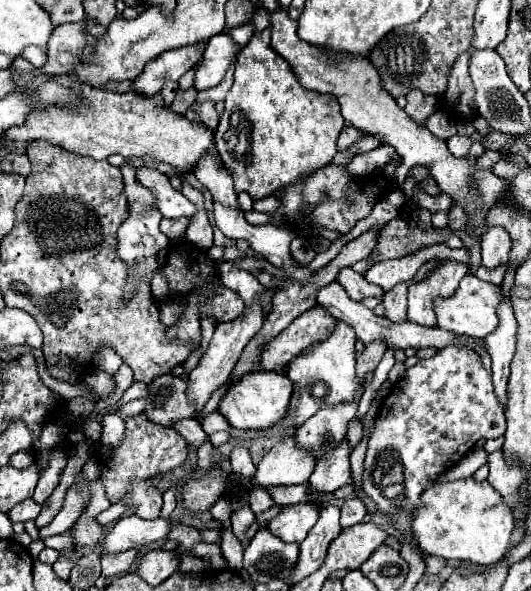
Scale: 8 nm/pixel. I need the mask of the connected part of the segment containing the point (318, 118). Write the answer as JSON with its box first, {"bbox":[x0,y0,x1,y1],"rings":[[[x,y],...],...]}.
{"bbox":[215,34,345,201],"rings":[[[255,34],[249,44],[241,50],[235,64],[235,82],[225,98],[225,112],[221,116],[219,128],[215,130],[215,144],[221,154],[223,166],[231,172],[237,192],[251,194],[253,201],[271,196],[281,186],[293,184],[305,174],[313,174],[319,168],[331,164],[337,154],[337,136],[345,122],[339,118],[337,102],[325,94],[313,94],[305,90],[289,64],[271,50],[271,46]]]}

